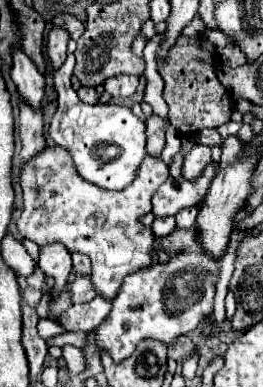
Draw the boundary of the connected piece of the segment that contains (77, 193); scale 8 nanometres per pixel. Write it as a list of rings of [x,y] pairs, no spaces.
[[[47,146],[21,166],[23,212],[17,220],[21,236],[37,242],[63,242],[71,252],[83,252],[93,264],[93,286],[97,294],[113,300],[127,274],[149,268],[153,258],[153,232],[141,224],[141,216],[151,212],[151,198],[169,178],[169,170],[161,158],[147,156],[141,162],[137,178],[125,190],[109,192],[85,182],[65,148]]]

